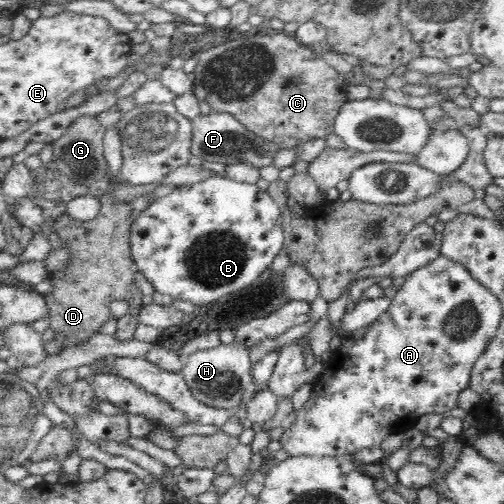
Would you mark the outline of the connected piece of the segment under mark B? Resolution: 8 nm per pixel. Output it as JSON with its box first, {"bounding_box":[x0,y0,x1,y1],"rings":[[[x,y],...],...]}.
{"bounding_box":[129,174,285,307],"rings":[[[212,174],[198,182],[174,187],[164,198],[151,202],[132,224],[129,240],[135,270],[145,275],[157,292],[200,307],[252,285],[284,248],[285,235],[280,207],[268,191],[262,191],[256,183],[236,182],[226,175]]]}

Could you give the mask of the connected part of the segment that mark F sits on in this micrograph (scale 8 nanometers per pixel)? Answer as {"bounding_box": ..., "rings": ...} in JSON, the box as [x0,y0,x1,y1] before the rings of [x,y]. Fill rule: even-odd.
{"bounding_box":[190,113,281,168],"rings":[[[210,113],[191,118],[192,134],[190,152],[208,162],[219,162],[227,165],[237,162],[248,162],[258,168],[274,163],[276,154],[281,150],[266,142],[253,132],[246,130],[236,118],[228,113]]]}

